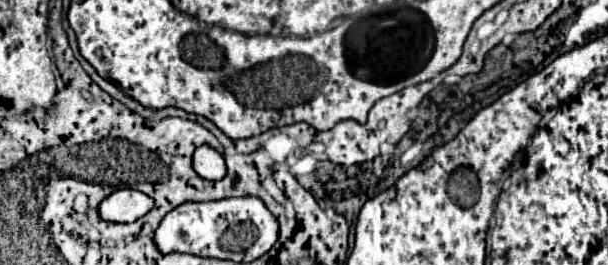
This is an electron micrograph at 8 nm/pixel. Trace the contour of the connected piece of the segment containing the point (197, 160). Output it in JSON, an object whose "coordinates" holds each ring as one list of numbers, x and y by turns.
{"coordinates":[[201,145,195,149,193,167,195,167,197,175,201,175,203,179,209,179,209,181,219,181,227,173,227,165,225,165,223,155,209,145]]}

